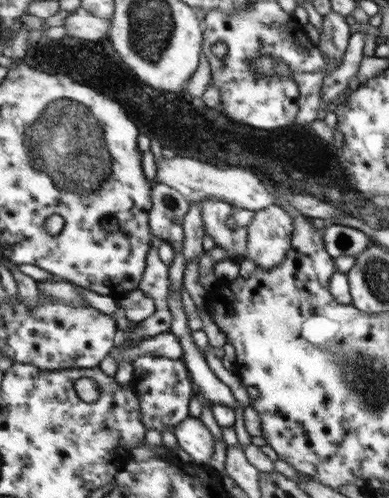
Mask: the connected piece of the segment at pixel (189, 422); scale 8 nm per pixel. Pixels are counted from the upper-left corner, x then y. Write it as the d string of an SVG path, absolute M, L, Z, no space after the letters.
M190 416L176 429L179 445L186 450L197 464L207 465L215 457L215 437L211 429L199 417Z

